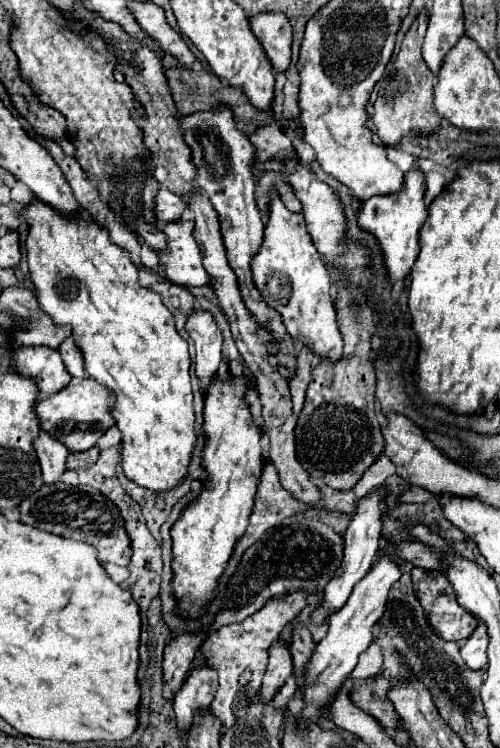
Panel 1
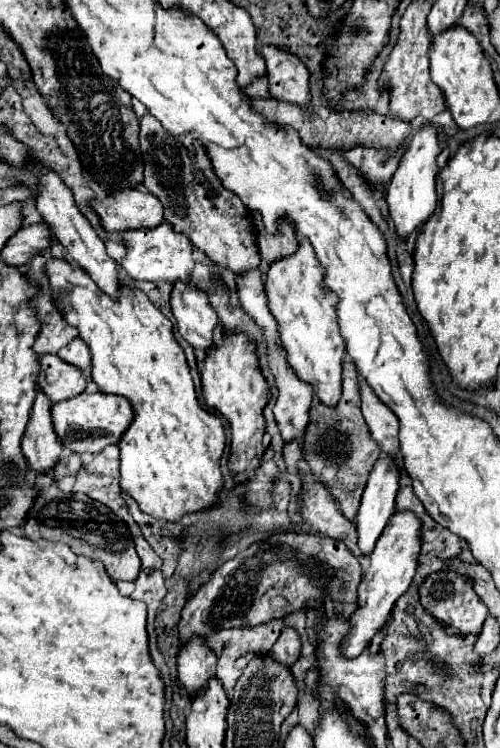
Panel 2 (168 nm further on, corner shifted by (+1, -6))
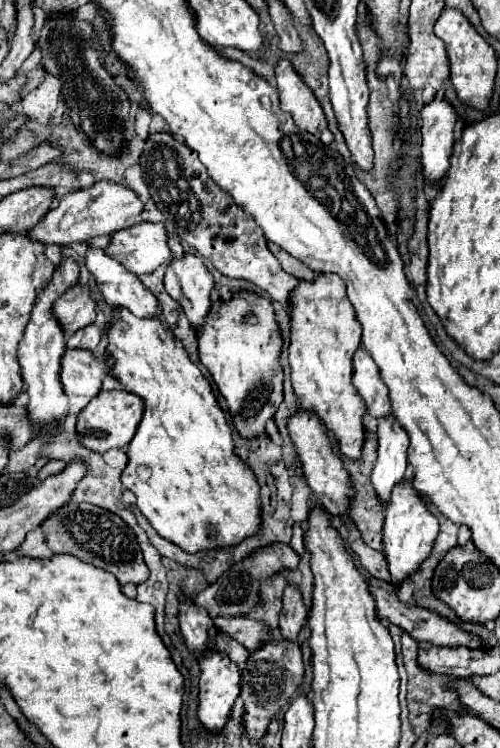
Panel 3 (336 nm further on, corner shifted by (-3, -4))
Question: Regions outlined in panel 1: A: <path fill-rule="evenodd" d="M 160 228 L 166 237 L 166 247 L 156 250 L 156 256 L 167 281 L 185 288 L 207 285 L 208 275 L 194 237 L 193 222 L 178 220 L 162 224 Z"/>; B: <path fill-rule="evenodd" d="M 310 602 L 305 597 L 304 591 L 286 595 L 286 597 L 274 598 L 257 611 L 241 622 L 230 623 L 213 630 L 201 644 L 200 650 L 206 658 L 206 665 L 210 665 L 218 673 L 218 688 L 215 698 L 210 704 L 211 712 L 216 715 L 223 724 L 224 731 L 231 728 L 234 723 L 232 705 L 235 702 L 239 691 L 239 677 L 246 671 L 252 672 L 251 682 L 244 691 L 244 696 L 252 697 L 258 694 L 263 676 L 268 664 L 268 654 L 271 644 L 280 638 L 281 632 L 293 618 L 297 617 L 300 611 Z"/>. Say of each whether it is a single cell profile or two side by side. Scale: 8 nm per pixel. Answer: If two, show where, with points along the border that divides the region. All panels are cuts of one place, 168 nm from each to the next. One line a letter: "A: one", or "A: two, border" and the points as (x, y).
A: one
B: one

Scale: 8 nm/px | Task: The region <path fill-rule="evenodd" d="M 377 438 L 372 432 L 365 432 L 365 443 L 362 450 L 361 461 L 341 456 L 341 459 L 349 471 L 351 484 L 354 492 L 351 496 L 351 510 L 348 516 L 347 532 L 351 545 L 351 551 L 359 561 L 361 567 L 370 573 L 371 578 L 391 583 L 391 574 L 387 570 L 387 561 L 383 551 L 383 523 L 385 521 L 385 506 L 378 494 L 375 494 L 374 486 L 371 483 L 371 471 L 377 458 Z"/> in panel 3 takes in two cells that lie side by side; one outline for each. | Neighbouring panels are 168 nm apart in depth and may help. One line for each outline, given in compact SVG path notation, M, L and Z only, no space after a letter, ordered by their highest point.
M365 432L365 443L362 450L361 461L354 461L353 459L341 456L341 459L349 471L351 484L354 487L354 492L351 496L351 510L348 516L349 521L354 522L362 539L368 547L374 548L376 551L384 554L383 551L383 523L385 521L385 506L382 500L379 499L378 494L375 494L374 486L371 483L371 471L373 471L374 464L377 458L377 438L372 432Z
M348 521L347 530L351 551L354 557L356 557L356 560L361 564L361 567L370 573L371 578L377 578L381 581L391 583L391 574L387 570L385 554L368 547L364 543L360 531L356 528L354 522Z

